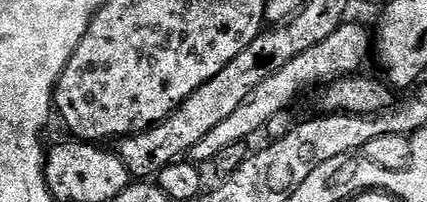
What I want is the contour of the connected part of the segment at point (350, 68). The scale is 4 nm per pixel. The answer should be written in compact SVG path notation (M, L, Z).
M346 22L335 30L335 34L323 38L319 46L311 46L311 50L303 50L303 54L295 54L287 66L275 70L271 78L263 78L259 86L252 94L239 106L234 113L230 114L224 122L219 122L211 134L203 137L203 142L199 142L188 154L188 159L198 166L205 166L205 163L216 161L217 155L227 146L245 144L248 136L253 136L257 131L268 129L271 118L280 112L288 112L294 106L297 95L315 84L330 80L340 80L342 76L356 76L362 71L365 64L365 55L371 52L371 32L361 24Z

